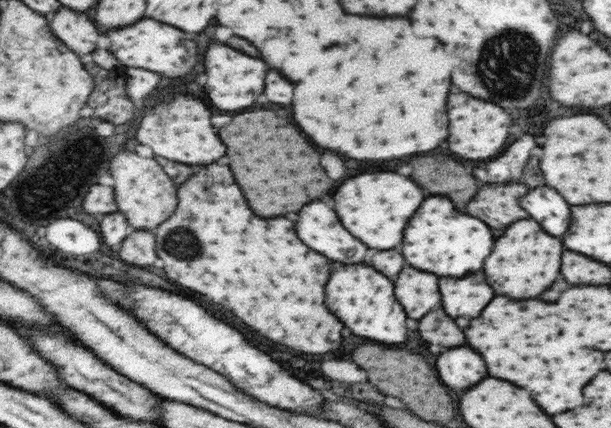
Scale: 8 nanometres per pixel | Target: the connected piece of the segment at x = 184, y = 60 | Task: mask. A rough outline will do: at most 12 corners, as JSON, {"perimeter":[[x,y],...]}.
{"perimeter":[[141,19],[109,31],[125,69],[177,79],[197,63],[183,31]]}

